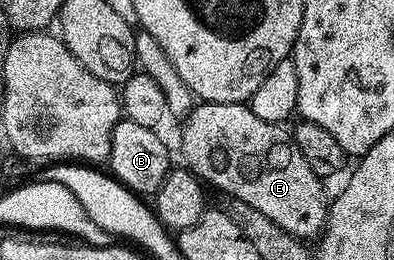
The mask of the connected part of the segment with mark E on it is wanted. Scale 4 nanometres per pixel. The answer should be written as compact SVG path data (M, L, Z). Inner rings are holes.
M201 102L194 105L181 130L181 150L185 153L188 169L210 187L218 186L221 194L230 194L263 212L293 237L300 240L320 239L329 219L330 195L325 195L326 183L303 160L303 152L293 143L293 135L284 125L255 116L252 105L244 102Z

